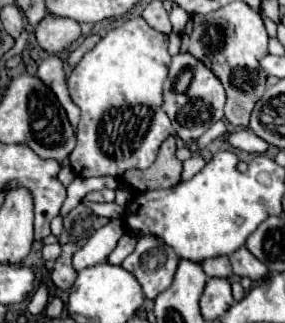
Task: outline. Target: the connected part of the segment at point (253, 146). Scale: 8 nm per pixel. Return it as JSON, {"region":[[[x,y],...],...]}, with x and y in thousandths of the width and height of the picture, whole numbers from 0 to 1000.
{"region":[[[839,399],[839,406],[804,412],[804,443],[867,474],[937,474],[937,461],[944,461],[944,443],[923,437],[916,424],[895,424],[895,412],[881,412],[881,399]]]}

